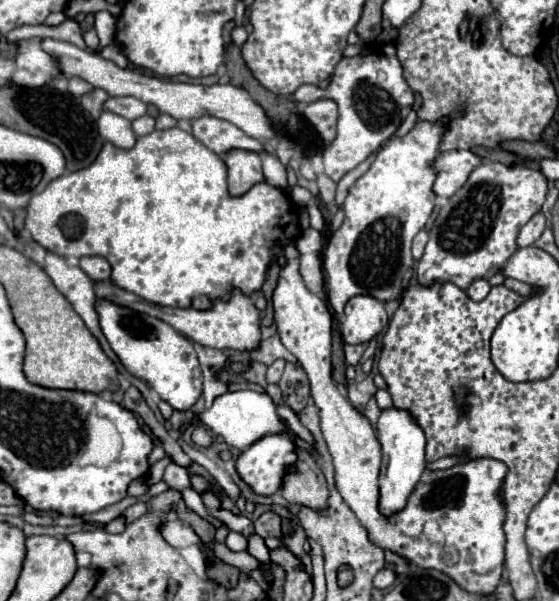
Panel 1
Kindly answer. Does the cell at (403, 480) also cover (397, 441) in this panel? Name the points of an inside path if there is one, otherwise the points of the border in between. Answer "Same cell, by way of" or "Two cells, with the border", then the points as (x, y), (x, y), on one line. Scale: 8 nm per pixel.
Same cell, by way of (400, 459)

